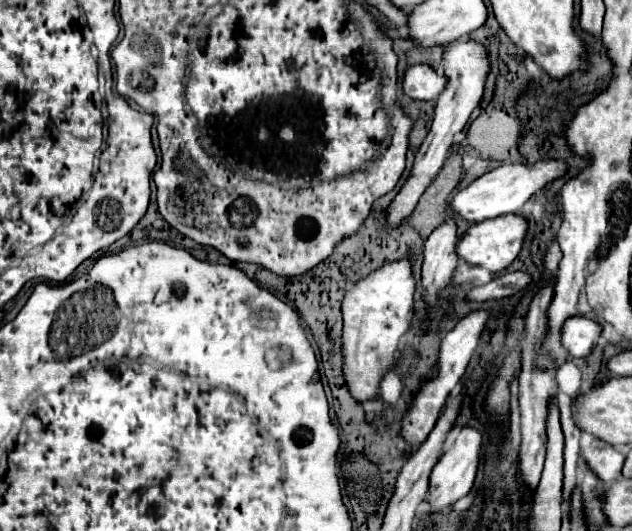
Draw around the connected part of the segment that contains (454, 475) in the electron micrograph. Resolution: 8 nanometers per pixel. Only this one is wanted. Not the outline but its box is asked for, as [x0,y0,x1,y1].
[427,428,483,514]

